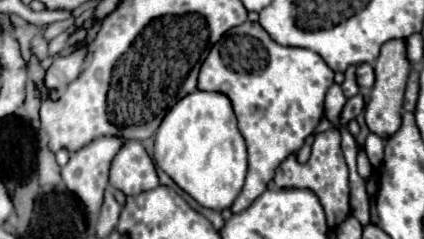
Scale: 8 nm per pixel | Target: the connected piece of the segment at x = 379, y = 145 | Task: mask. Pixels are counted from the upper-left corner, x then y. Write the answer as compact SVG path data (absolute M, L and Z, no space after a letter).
M370 134L370 136L366 138L364 150L366 150L368 158L370 158L372 168L374 168L374 170L376 170L376 168L380 168L382 158L384 158L384 140L382 140L380 136L376 136L376 134Z

